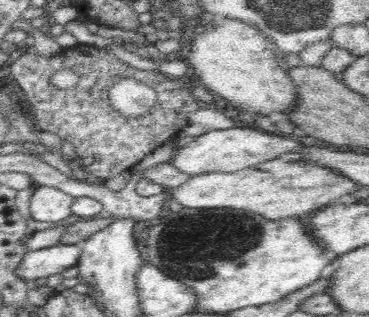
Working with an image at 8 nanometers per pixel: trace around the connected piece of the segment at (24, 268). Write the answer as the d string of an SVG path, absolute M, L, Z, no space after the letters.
M58 244L54 247L29 251L16 266L16 276L27 282L28 280L38 280L48 278L53 275L62 274L69 267L76 266L80 257L81 249L74 245Z

